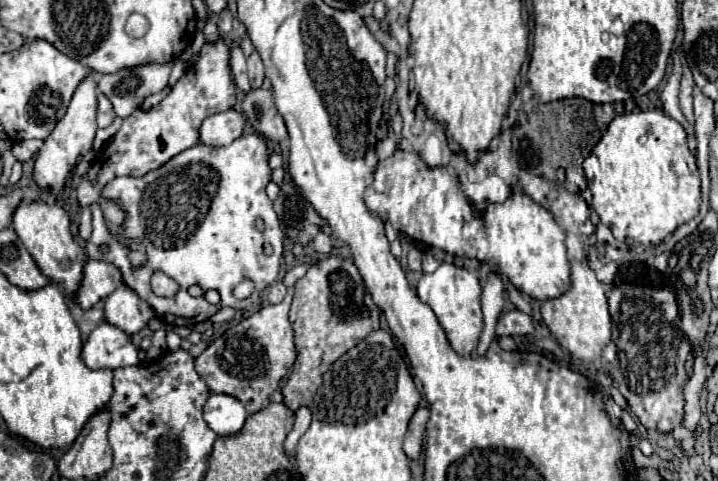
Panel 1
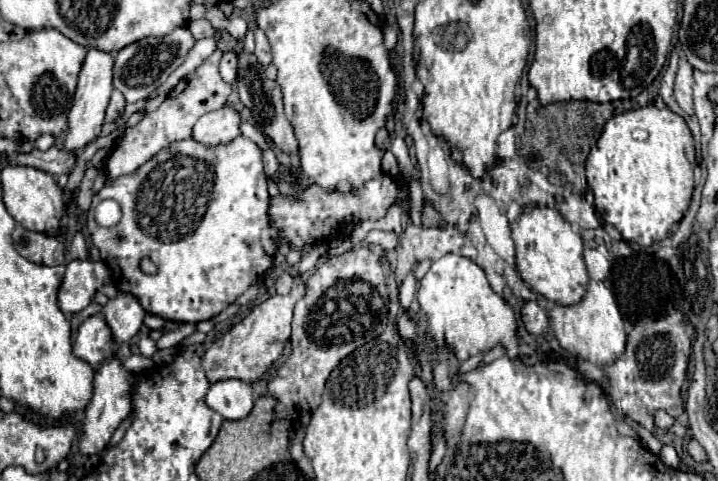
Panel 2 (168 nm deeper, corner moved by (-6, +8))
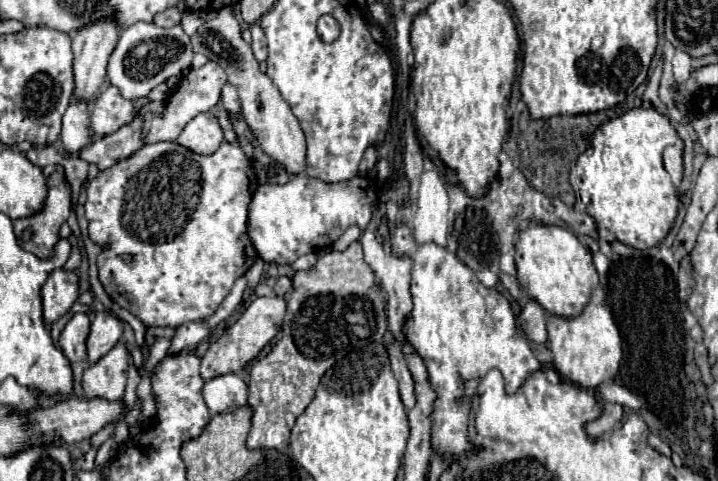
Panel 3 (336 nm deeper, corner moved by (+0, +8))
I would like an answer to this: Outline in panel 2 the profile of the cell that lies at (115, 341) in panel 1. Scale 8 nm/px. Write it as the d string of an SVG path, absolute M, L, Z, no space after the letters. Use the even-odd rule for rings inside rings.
M102 314L90 316L80 324L80 328L74 336L72 352L80 360L88 362L90 366L98 366L112 356L110 328L106 326Z

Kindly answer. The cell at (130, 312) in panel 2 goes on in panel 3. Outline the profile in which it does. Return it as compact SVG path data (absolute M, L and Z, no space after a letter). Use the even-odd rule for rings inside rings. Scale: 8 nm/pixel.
M96 312L92 326L90 326L90 336L88 336L88 362L94 364L100 360L106 352L110 352L122 338L124 334L124 324L110 312Z

